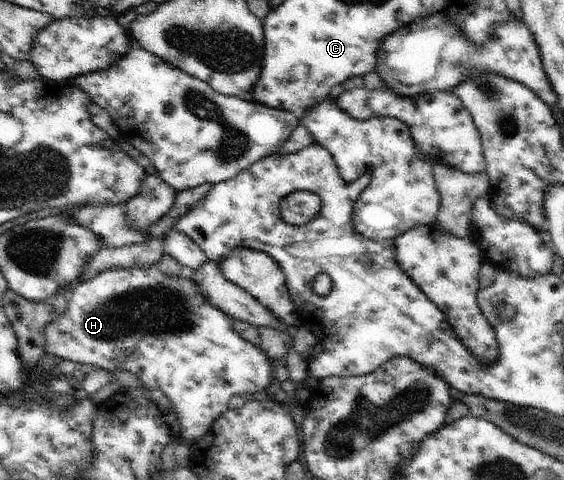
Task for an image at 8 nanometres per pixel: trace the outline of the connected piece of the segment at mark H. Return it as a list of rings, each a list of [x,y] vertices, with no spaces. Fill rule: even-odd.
[[[155,265],[155,267],[135,266],[131,267],[131,269],[109,269],[109,271],[103,271],[97,277],[89,281],[83,281],[83,283],[73,288],[72,295],[67,303],[67,309],[63,313],[58,313],[57,319],[52,319],[45,325],[43,337],[45,337],[44,346],[47,355],[55,355],[55,357],[69,359],[69,361],[75,361],[77,363],[89,363],[90,365],[95,365],[96,368],[106,369],[111,374],[116,371],[130,371],[141,379],[141,383],[146,388],[162,391],[170,403],[173,403],[173,411],[175,411],[177,421],[181,425],[180,441],[183,442],[193,443],[193,441],[199,441],[210,430],[215,419],[227,410],[227,403],[229,403],[229,399],[233,395],[237,395],[237,393],[239,395],[245,395],[267,391],[271,385],[273,365],[270,357],[267,357],[257,347],[253,347],[251,343],[247,343],[247,341],[241,339],[239,334],[233,331],[233,320],[227,317],[223,311],[219,311],[217,307],[211,307],[211,303],[205,297],[201,297],[197,283],[193,283],[188,278],[187,271],[181,277],[169,277],[169,275],[161,273],[158,265]]]

